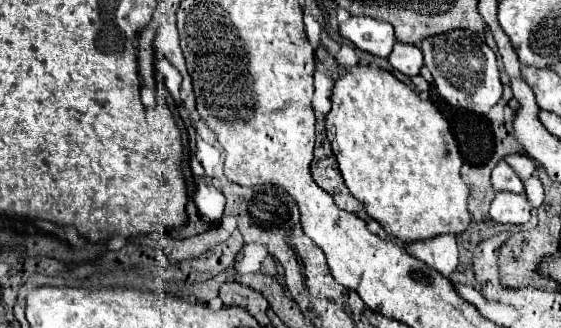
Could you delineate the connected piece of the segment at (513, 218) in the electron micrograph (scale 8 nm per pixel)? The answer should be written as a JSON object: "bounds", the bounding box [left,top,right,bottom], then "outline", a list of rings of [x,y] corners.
{"bounds":[490,192,530,226],"outline":[[[498,192],[490,204],[490,218],[500,224],[522,226],[530,220],[530,202],[524,194],[506,194]]]}

